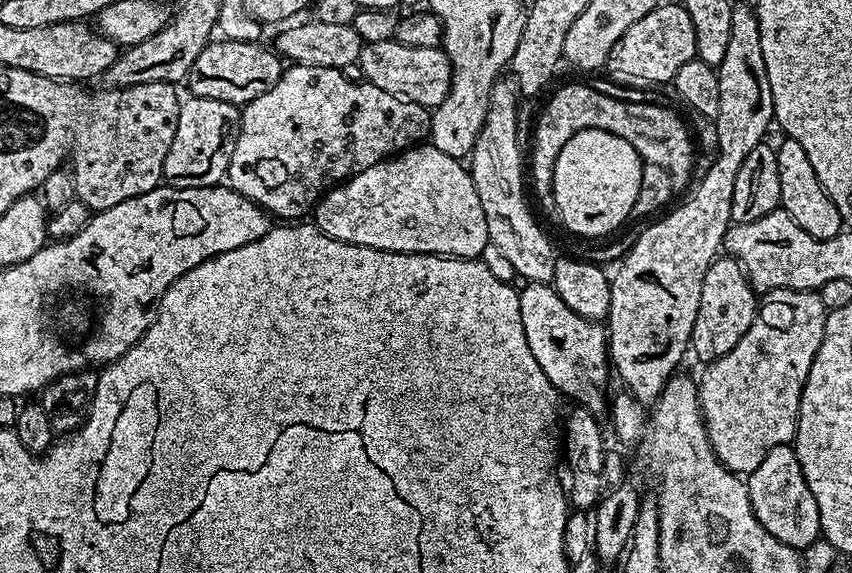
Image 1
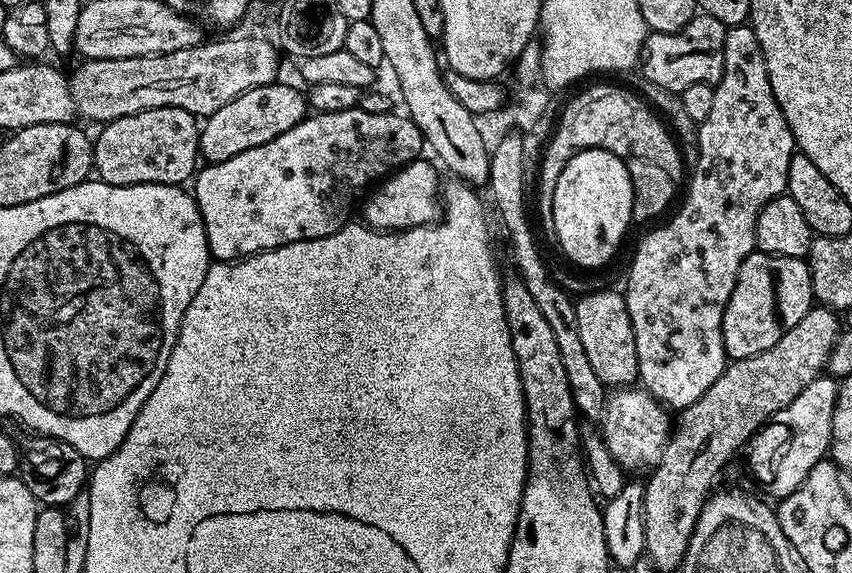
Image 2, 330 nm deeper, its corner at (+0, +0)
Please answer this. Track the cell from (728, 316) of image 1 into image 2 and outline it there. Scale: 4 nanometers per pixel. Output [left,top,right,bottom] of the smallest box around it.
[722,250,813,361]

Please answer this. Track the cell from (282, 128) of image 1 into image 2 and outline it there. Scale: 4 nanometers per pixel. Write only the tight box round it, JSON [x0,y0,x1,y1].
[194,106,426,262]

